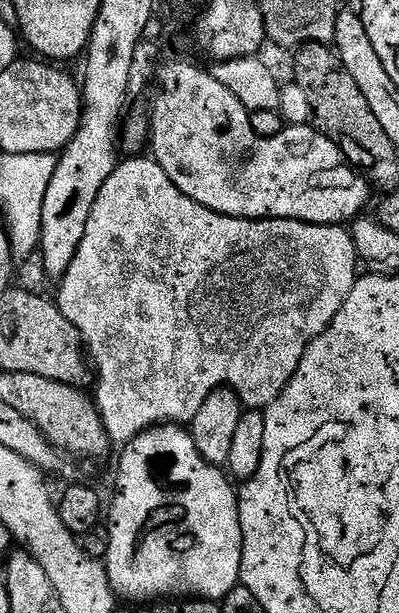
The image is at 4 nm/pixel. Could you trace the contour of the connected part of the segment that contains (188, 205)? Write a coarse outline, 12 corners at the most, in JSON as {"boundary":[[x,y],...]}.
{"boundary":[[148,155],[57,308],[121,446],[264,410],[359,278],[348,227],[244,220]]}

